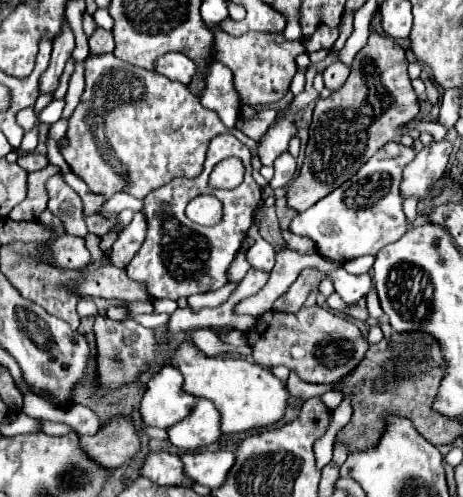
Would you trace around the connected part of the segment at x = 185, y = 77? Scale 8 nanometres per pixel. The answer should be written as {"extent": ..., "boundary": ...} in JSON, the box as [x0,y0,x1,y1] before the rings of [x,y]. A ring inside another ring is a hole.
{"extent":[155,52,197,86],"boundary":[[[171,52],[171,54],[163,54],[157,62],[155,62],[155,70],[171,80],[177,80],[185,86],[189,86],[195,76],[197,76],[197,66],[195,62],[191,62],[191,58],[187,58],[183,52]]]}

